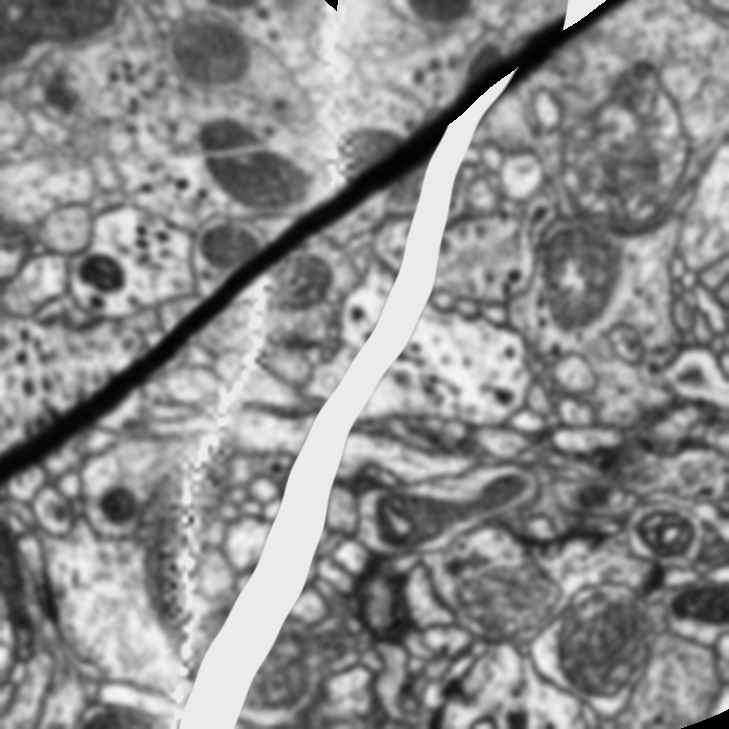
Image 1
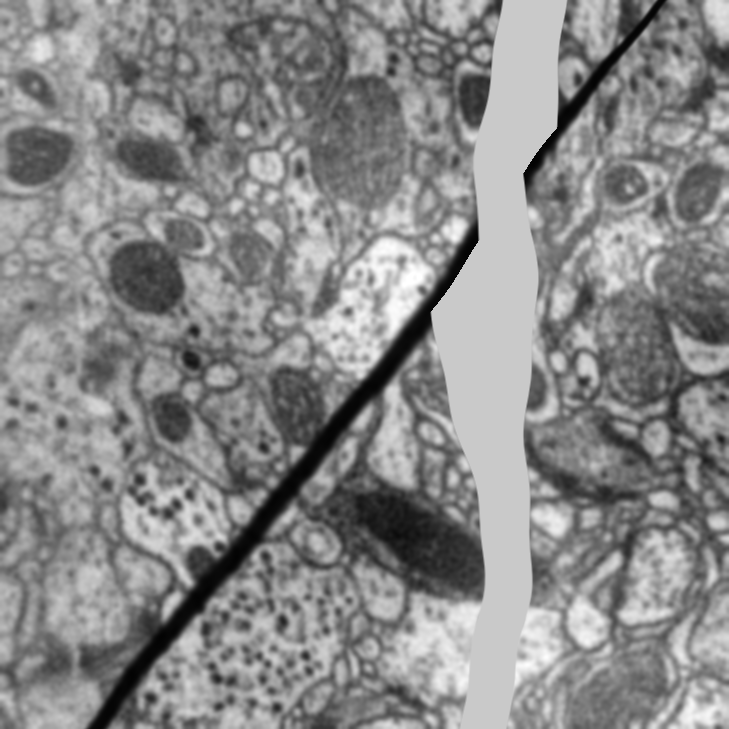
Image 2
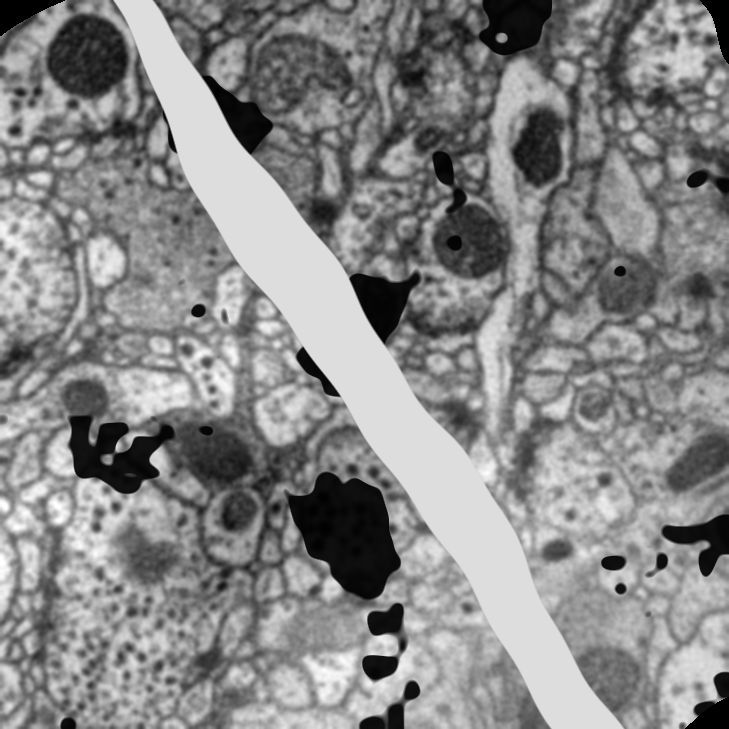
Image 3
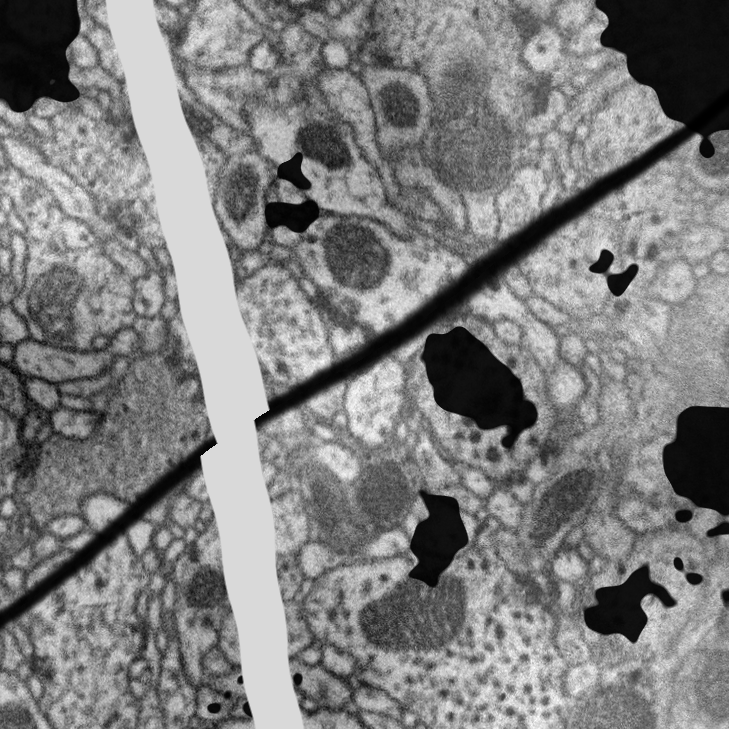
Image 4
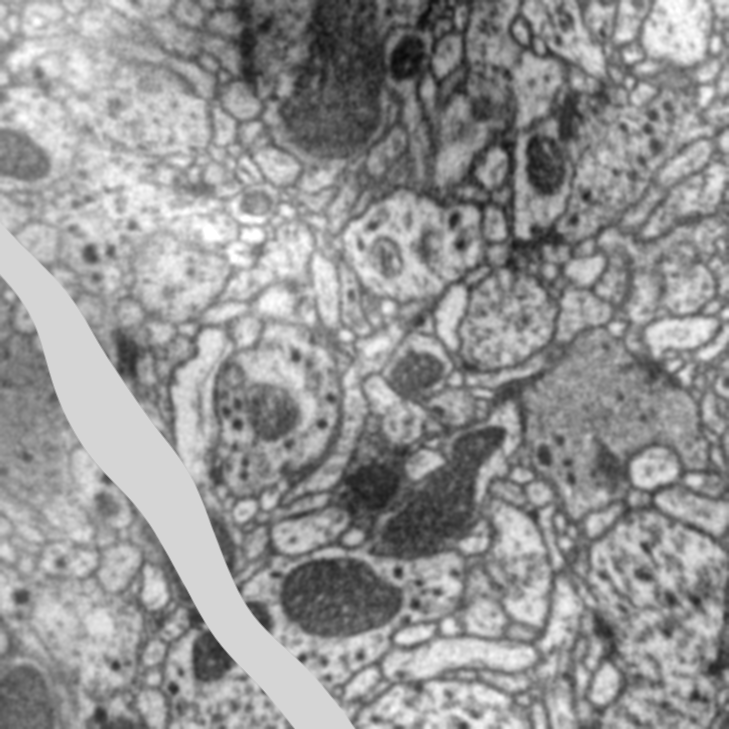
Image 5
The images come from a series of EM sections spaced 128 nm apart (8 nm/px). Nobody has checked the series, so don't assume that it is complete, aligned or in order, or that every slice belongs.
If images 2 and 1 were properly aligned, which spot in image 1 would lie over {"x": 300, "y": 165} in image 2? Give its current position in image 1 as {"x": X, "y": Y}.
{"x": 541, "y": 206}

